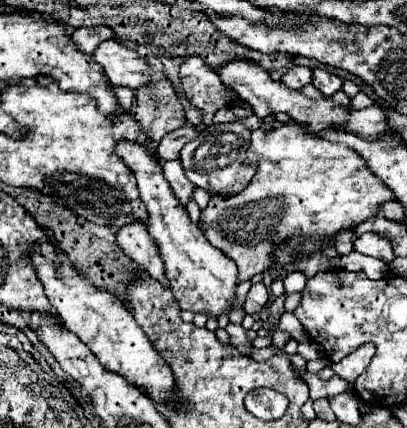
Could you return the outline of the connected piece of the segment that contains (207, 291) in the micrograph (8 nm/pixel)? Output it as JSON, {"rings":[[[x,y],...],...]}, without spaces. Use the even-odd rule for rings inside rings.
{"rings":[[[120,141],[116,145],[116,153],[136,175],[140,199],[148,207],[150,215],[148,233],[160,247],[160,255],[166,265],[166,279],[170,281],[170,289],[180,307],[192,313],[204,313],[208,317],[220,317],[230,311],[234,307],[238,287],[238,269],[234,261],[212,247],[198,231],[198,227],[190,223],[186,209],[178,203],[168,181],[164,179],[162,163],[158,163],[158,159],[152,157],[152,153],[144,149],[144,145]]]}

